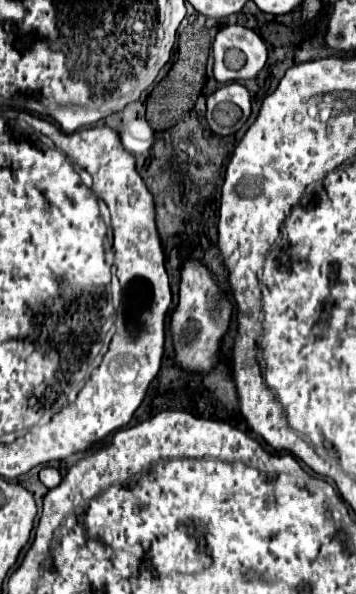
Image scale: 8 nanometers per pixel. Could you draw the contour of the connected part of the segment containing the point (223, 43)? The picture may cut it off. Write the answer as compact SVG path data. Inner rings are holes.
M225 26L217 32L215 42L213 42L213 76L219 84L225 82L237 82L237 80L247 80L247 78L255 78L257 72L265 66L267 60L267 46L261 40L261 36L257 36L253 30L245 28L245 26ZM227 48L239 48L247 62L241 70L229 70L223 64L223 56Z

